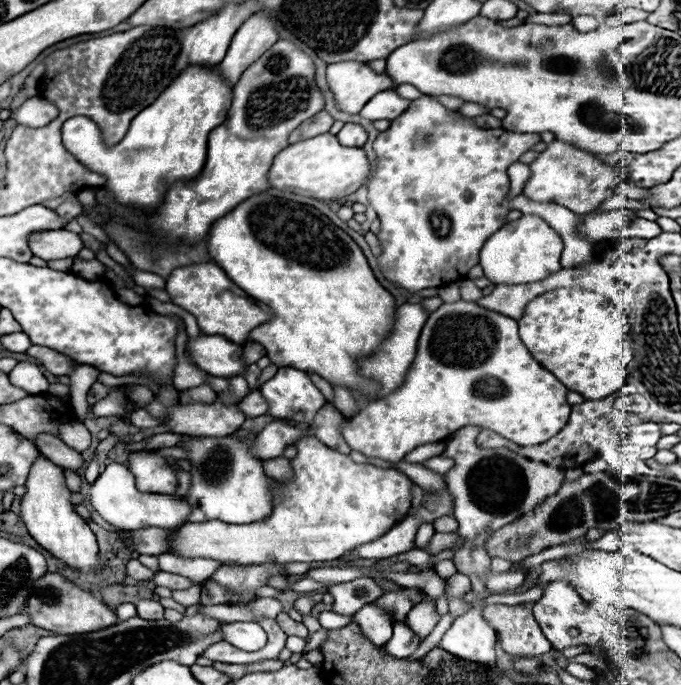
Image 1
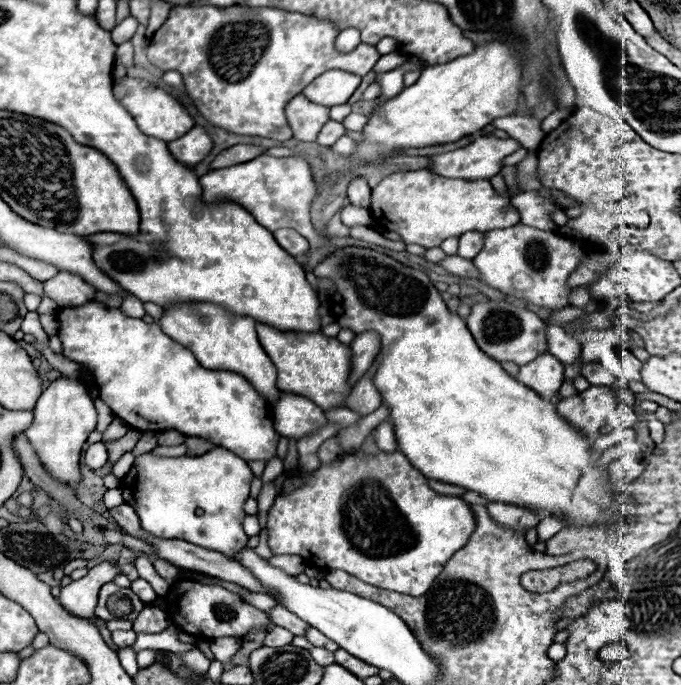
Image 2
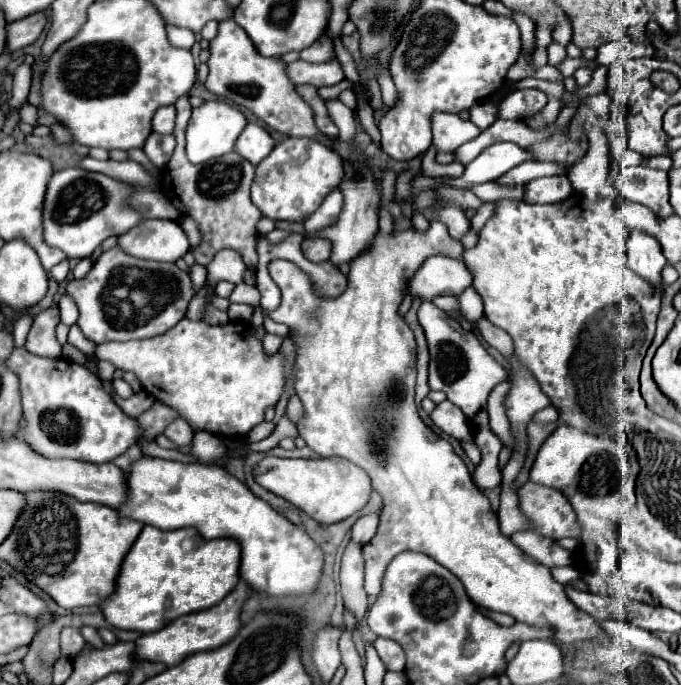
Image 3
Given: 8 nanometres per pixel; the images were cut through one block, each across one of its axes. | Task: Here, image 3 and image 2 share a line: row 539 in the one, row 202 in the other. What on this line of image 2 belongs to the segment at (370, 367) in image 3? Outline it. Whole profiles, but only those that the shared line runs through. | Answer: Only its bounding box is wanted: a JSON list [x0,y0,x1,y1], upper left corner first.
[372,170,520,248]

